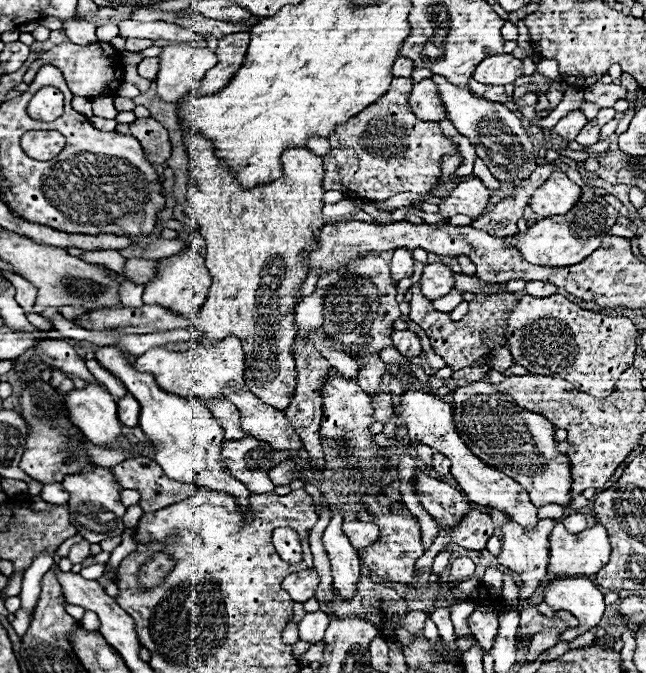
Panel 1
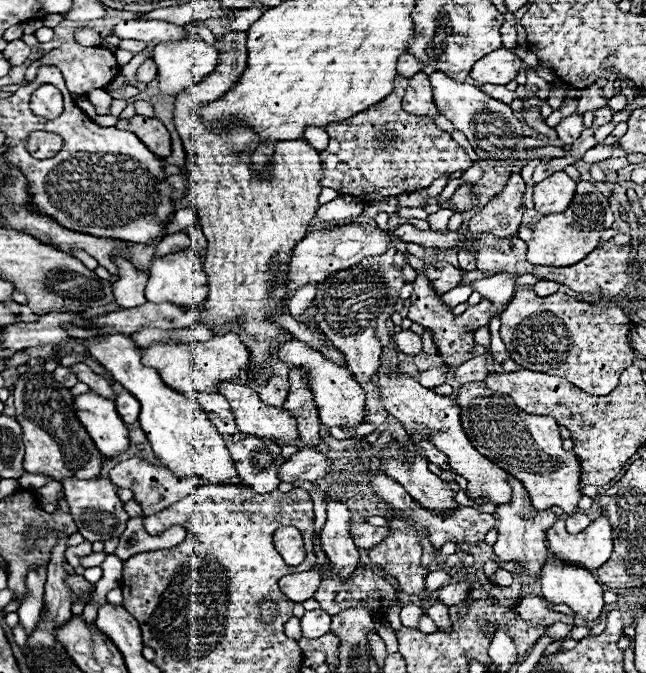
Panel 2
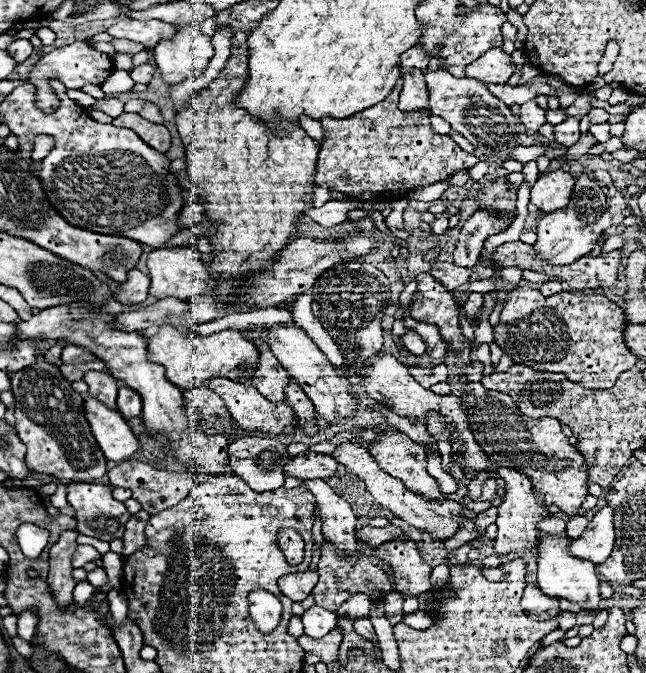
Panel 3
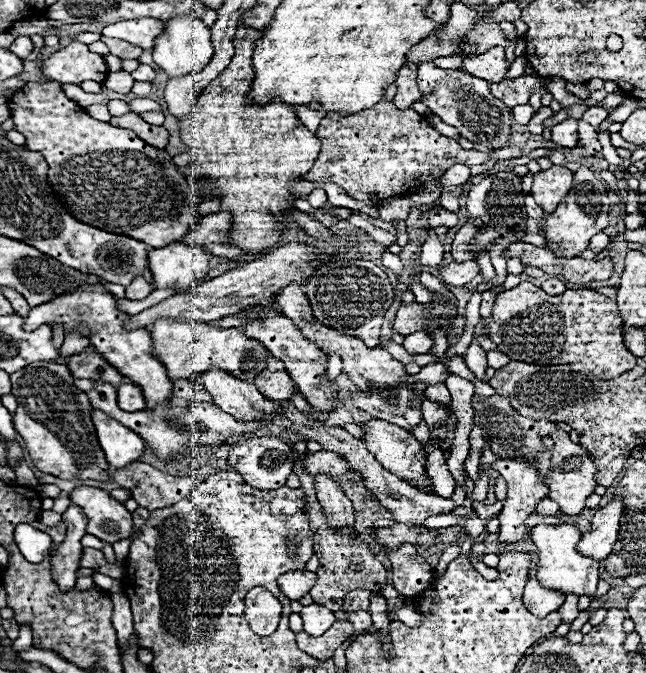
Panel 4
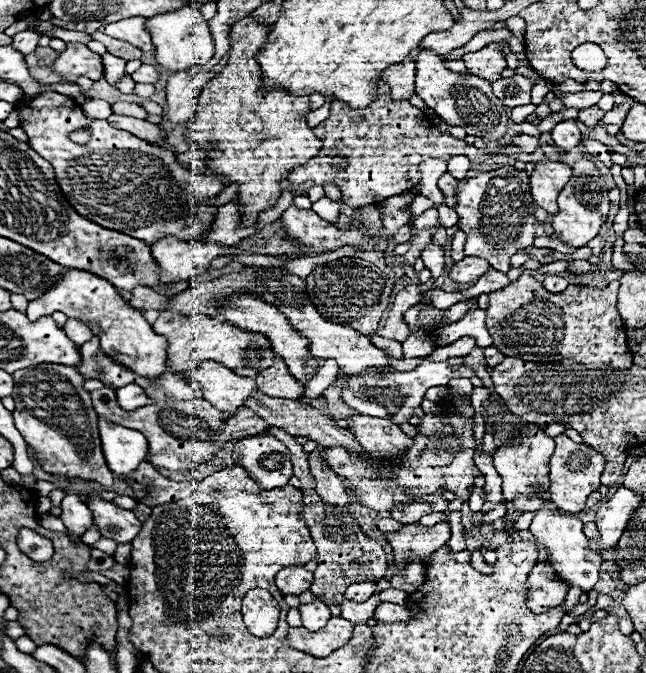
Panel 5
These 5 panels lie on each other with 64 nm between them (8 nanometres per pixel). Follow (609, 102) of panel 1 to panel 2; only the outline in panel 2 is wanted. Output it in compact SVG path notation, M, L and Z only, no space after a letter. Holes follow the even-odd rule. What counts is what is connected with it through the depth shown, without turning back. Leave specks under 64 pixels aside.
M598 84L588 86L582 90L582 98L578 100L578 114L584 114L588 110L598 110L600 106L608 106L610 98L602 94L602 88Z

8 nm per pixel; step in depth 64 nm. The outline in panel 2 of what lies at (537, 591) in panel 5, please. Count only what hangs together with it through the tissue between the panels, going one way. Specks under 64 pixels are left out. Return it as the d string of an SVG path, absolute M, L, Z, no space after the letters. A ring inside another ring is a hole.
M528 594L518 604L518 614L530 624L530 626L552 626L556 622L572 622L570 616L558 614L552 610L552 604L548 604L544 598Z

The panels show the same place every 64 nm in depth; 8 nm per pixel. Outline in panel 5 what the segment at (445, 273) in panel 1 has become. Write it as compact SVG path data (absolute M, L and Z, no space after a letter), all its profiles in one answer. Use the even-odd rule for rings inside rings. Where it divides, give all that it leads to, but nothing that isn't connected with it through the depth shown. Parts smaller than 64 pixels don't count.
M466 256L464 260L452 264L452 268L448 270L448 278L454 280L456 284L466 284L466 282L478 280L488 268L490 268L490 264L484 258Z

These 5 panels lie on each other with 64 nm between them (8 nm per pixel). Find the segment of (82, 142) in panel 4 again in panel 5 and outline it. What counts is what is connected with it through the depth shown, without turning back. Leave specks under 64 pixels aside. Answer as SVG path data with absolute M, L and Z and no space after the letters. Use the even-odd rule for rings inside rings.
M54 90L30 100L22 98L16 108L30 148L52 164L60 192L90 222L148 244L166 236L198 240L208 232L210 220L218 212L218 208L210 206L216 196L208 196L208 192L226 188L218 176L194 174L182 168L170 150L142 142L126 130L112 128L106 120L90 120L72 98ZM80 128L90 128L92 138L86 144L70 142L68 134Z

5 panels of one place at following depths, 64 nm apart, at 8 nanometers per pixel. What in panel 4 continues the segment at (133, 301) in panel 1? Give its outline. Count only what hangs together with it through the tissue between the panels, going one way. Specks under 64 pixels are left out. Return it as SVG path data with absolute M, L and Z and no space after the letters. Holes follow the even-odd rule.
M136 278L128 288L126 288L126 298L128 300L142 300L152 292L150 282L146 282L144 278Z

